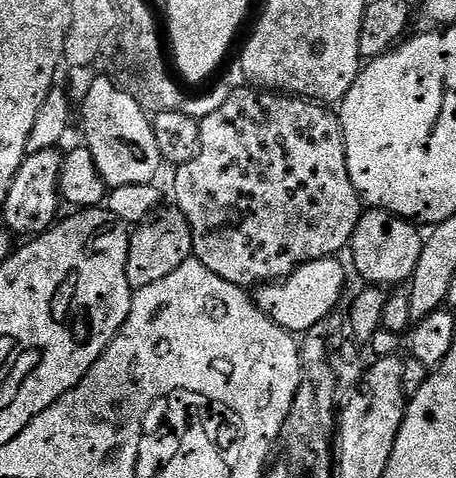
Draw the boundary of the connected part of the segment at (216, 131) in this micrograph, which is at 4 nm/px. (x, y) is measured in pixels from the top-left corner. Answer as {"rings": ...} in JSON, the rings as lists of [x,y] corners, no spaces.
{"rings":[[[243,85],[232,92],[228,101],[216,110],[216,113],[211,113],[200,120],[200,153],[195,159],[188,161],[173,172],[173,202],[182,210],[184,217],[188,217],[188,225],[192,229],[192,241],[194,242],[193,258],[208,265],[208,269],[212,269],[216,277],[224,277],[224,281],[237,287],[254,289],[259,285],[287,279],[296,268],[311,263],[313,259],[329,259],[349,248],[350,238],[353,237],[356,225],[360,221],[364,203],[357,189],[352,185],[352,177],[348,177],[341,118],[335,112],[333,115],[330,111],[333,110],[313,101],[287,97],[281,93],[267,93],[253,86]]]}

